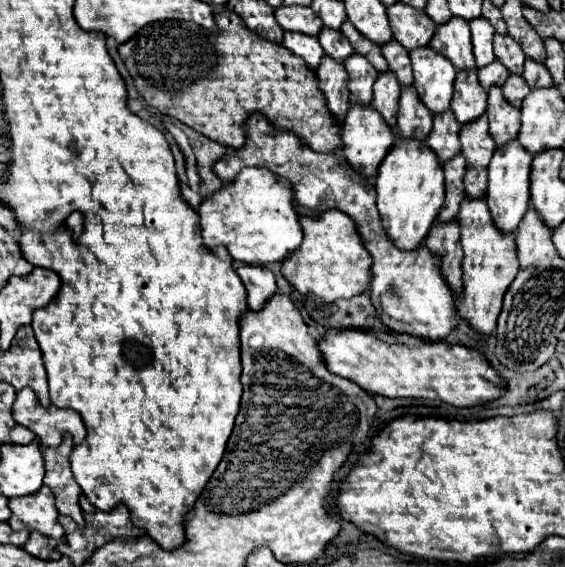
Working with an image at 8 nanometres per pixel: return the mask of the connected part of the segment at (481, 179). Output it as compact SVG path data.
M487 116L461 126L461 154L467 158L464 185L466 196L482 198L487 194L488 165L493 156L493 136L489 132Z

